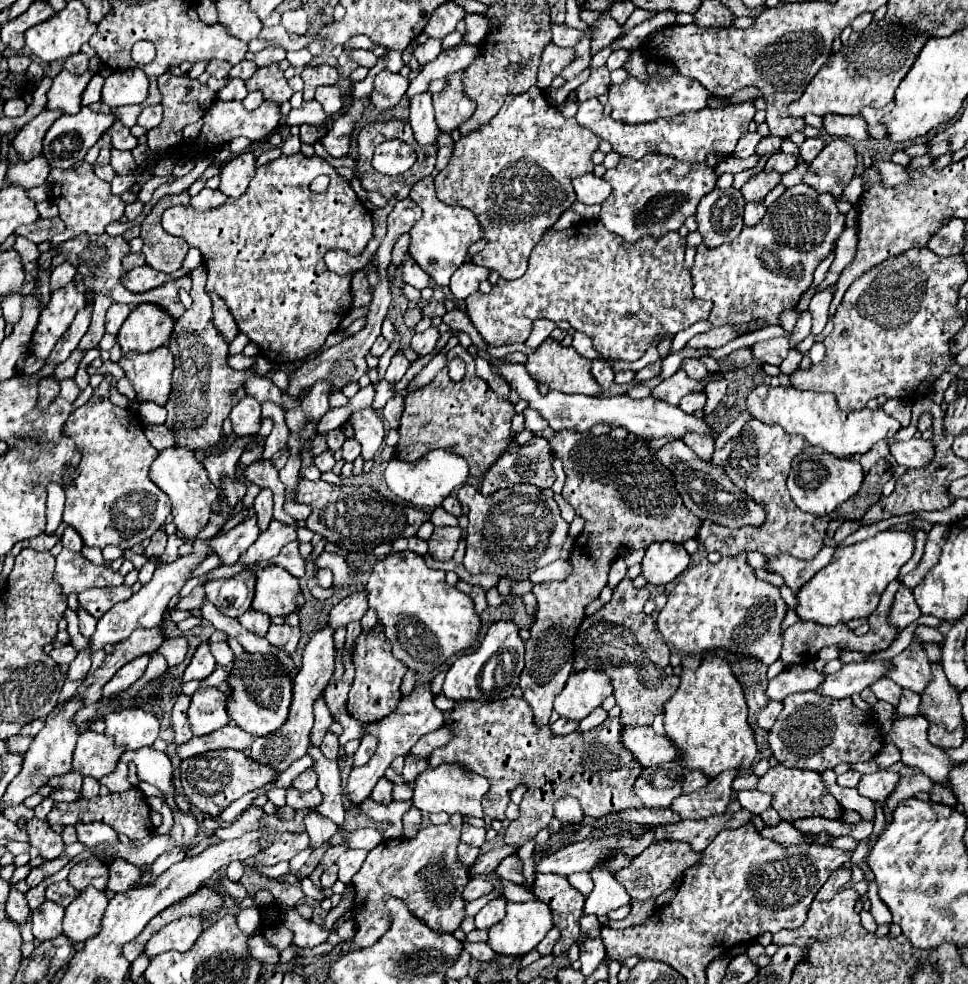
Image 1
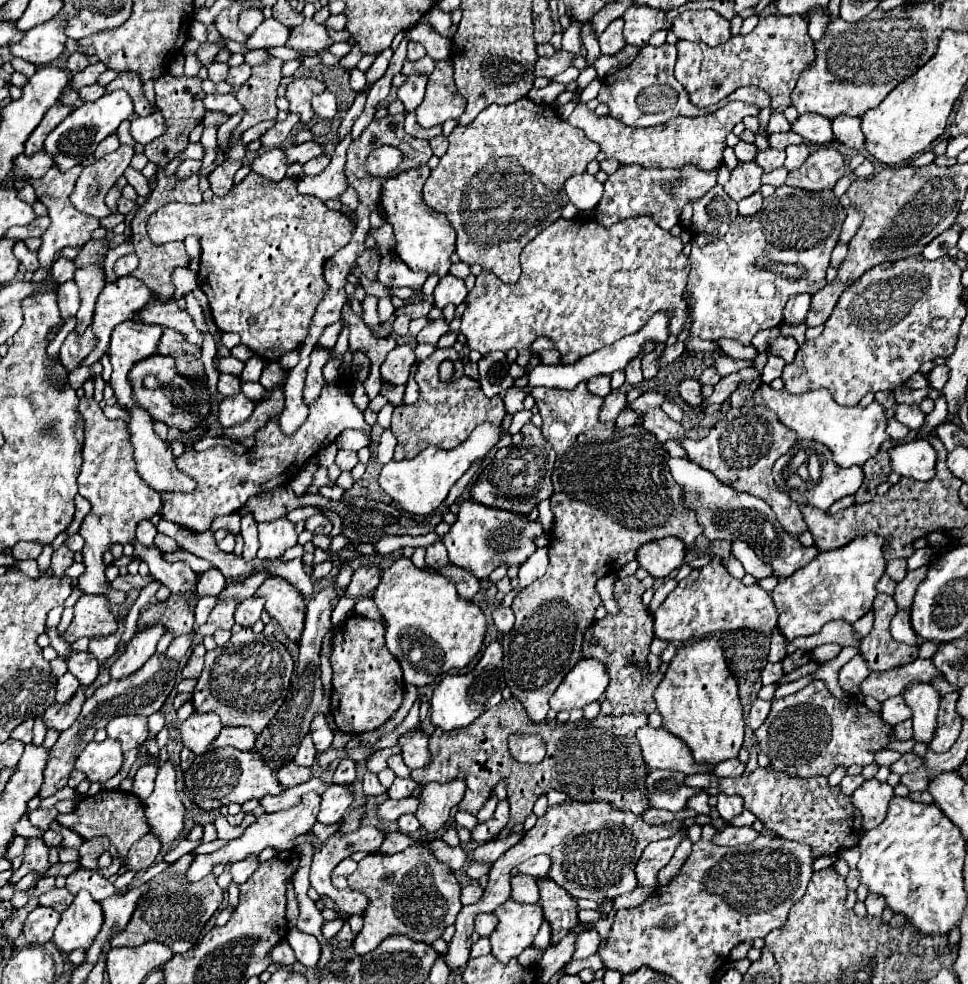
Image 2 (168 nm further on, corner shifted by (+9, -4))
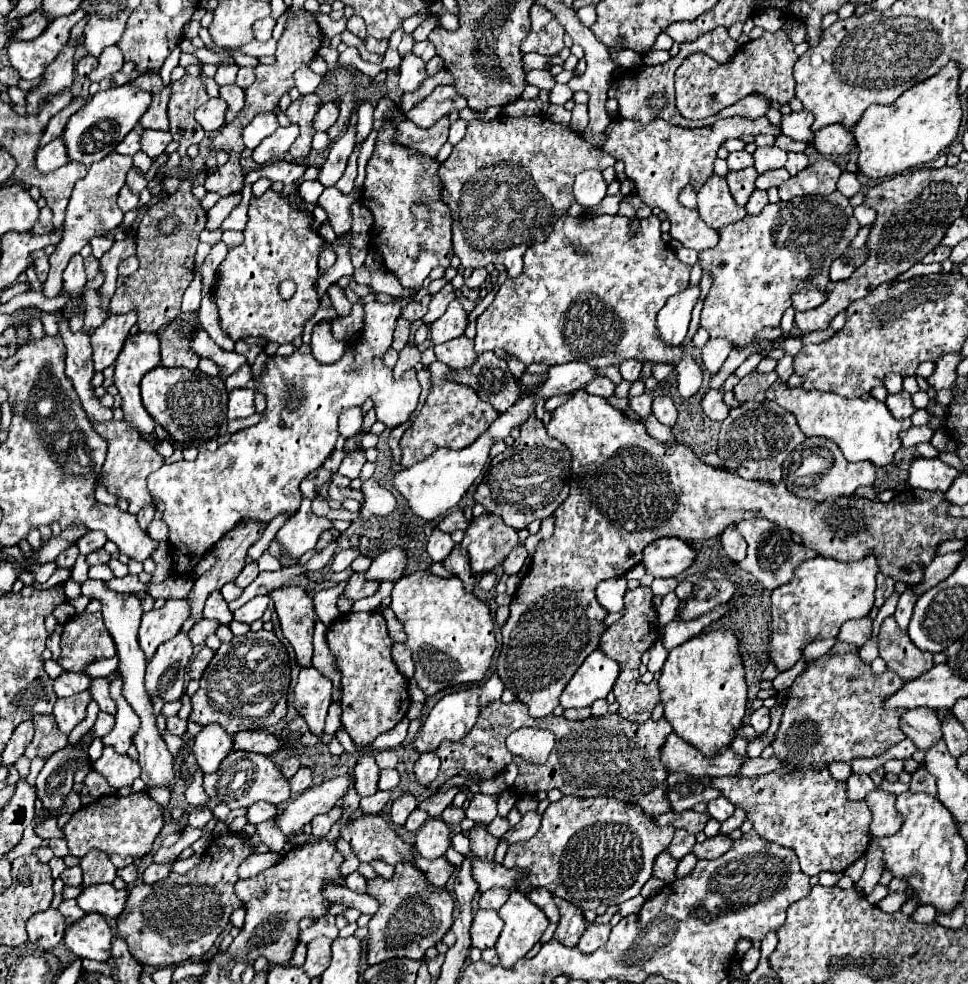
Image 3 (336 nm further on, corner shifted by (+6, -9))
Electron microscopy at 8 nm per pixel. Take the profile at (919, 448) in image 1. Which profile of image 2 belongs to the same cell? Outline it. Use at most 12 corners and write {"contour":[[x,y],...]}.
{"contour":[[928,440],[890,450],[894,472],[914,480],[936,476]]}

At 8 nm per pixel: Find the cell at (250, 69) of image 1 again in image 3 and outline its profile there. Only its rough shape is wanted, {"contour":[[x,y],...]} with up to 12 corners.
{"contour":[[239,67],[235,85],[247,89],[255,81],[253,69]]}

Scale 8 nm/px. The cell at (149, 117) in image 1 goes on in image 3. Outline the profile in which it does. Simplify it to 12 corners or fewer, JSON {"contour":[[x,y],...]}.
{"contour":[[141,131],[141,151],[151,159],[171,143],[169,131]]}

